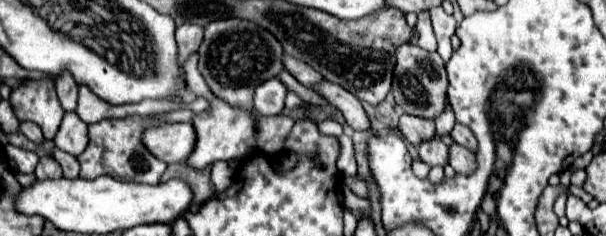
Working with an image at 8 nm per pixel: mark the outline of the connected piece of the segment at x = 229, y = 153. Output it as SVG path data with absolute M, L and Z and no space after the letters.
M192 55L188 59L188 65L186 65L186 73L188 73L188 87L192 87L192 91L198 95L198 97L204 97L208 99L210 107L202 113L198 113L194 119L192 119L192 125L196 129L196 147L192 151L192 155L188 157L188 165L196 167L196 169L202 169L214 161L228 161L228 159L240 159L240 157L246 157L250 155L254 149L256 149L256 135L254 135L254 113L248 111L248 109L242 109L242 107L236 107L236 105L230 105L226 103L224 99L218 99L216 95L210 93L210 89L206 87L200 71L196 69L196 63L198 61L198 55Z

